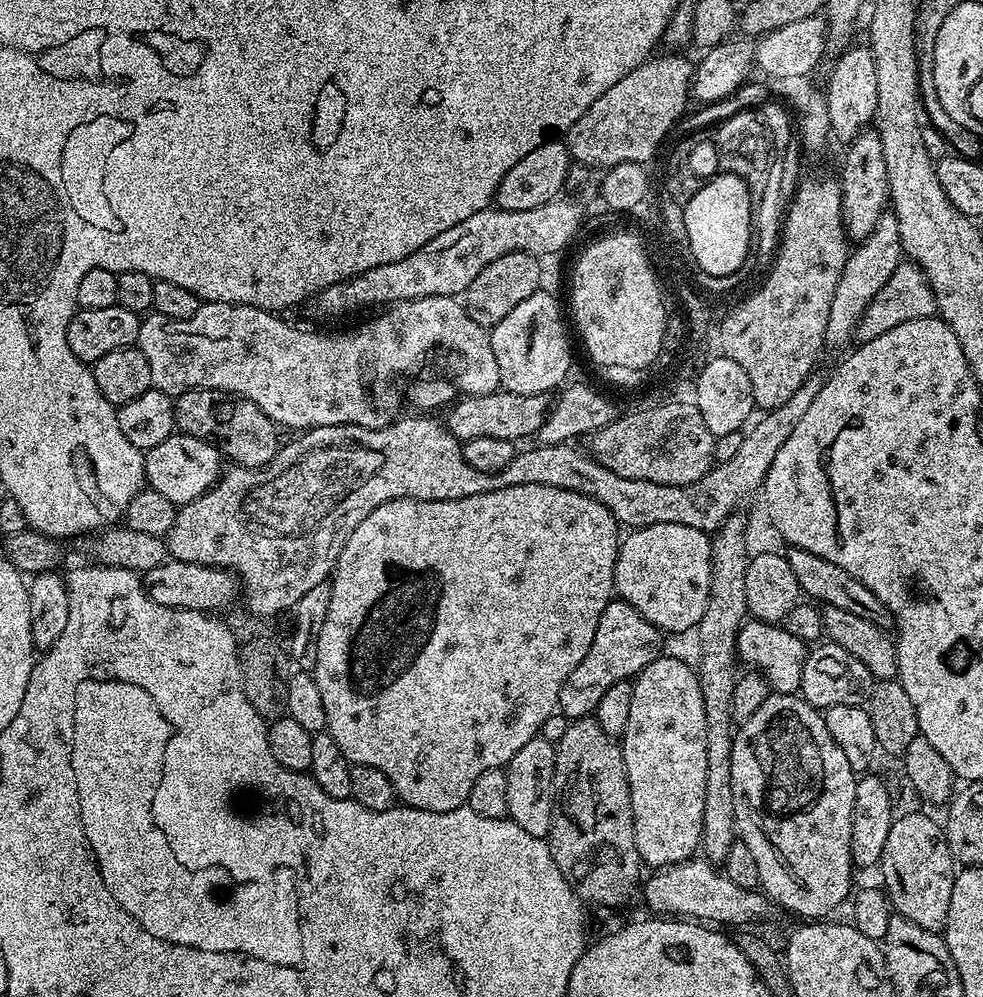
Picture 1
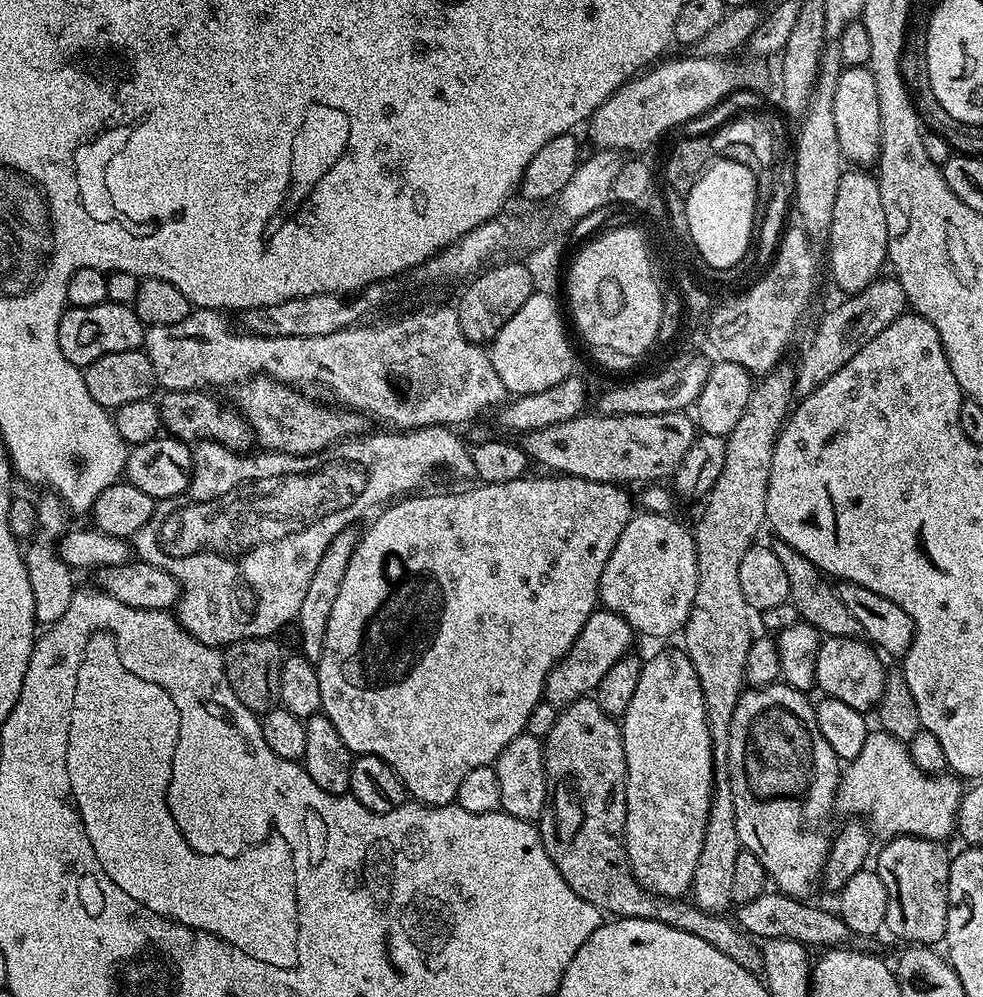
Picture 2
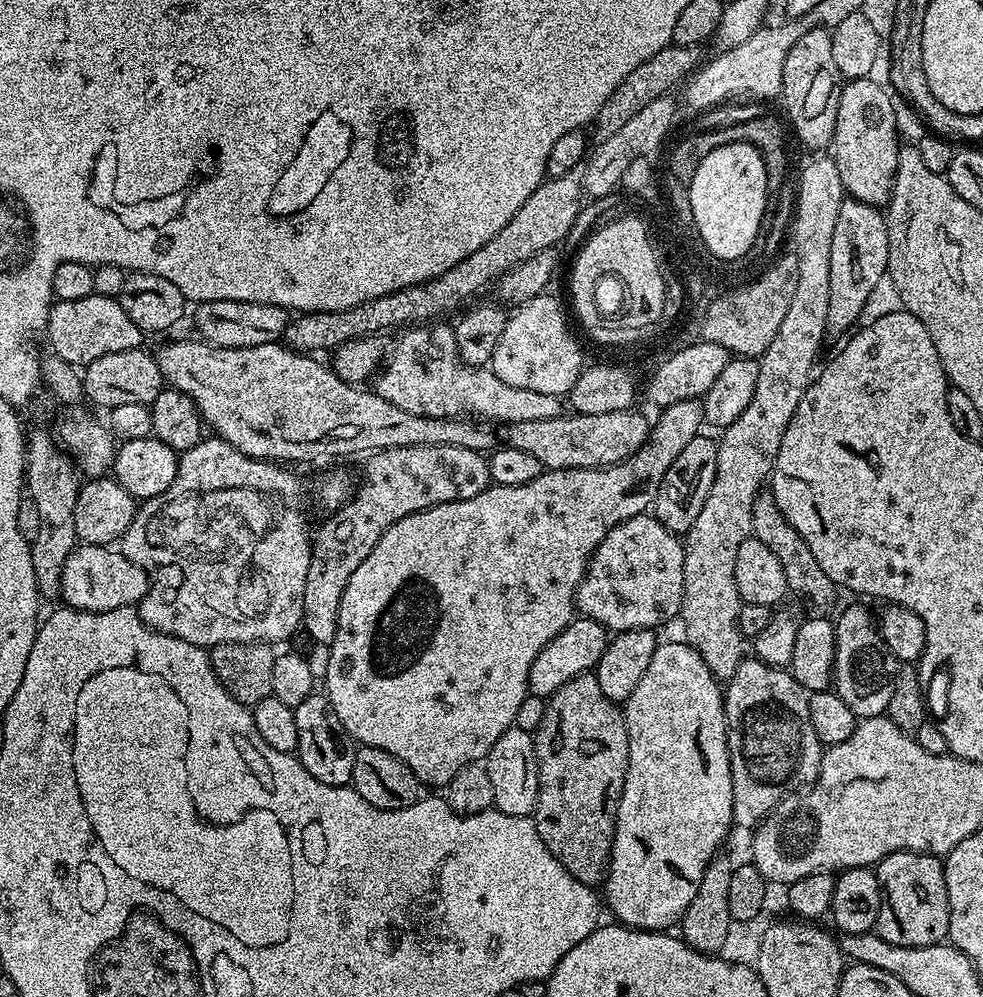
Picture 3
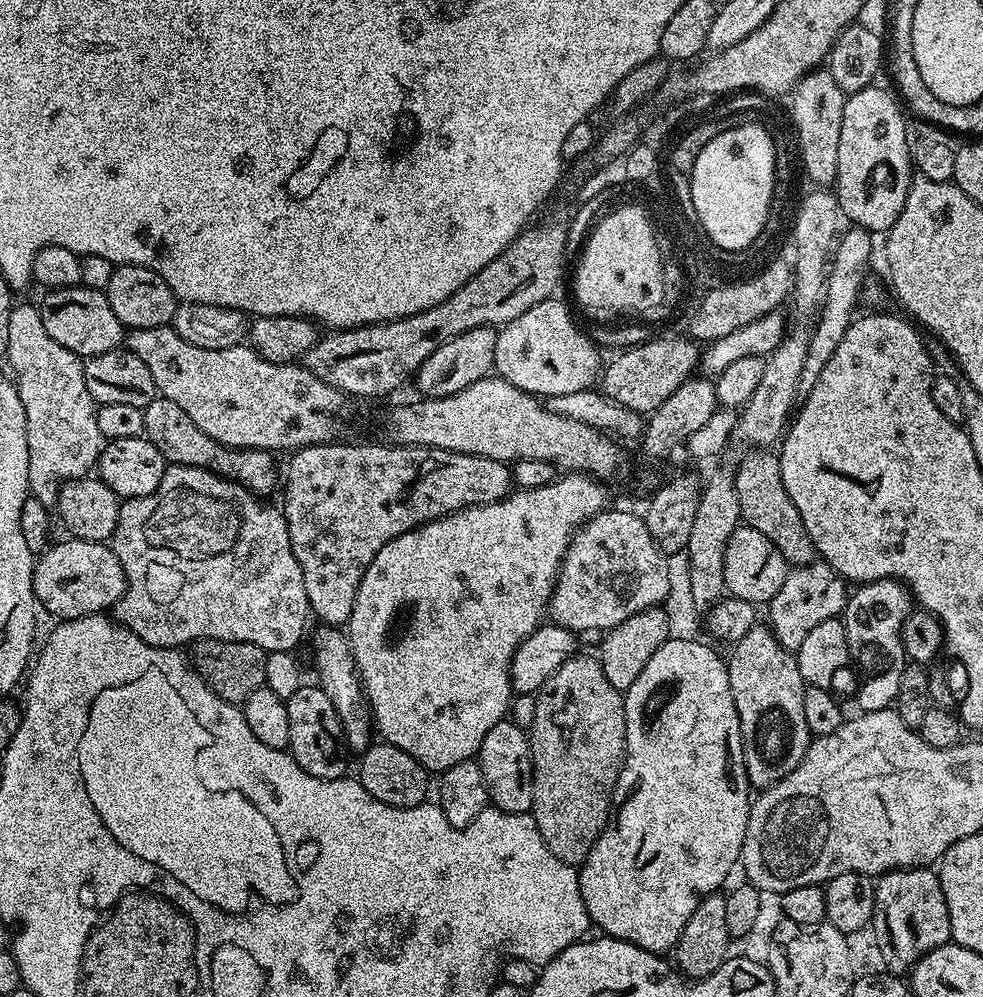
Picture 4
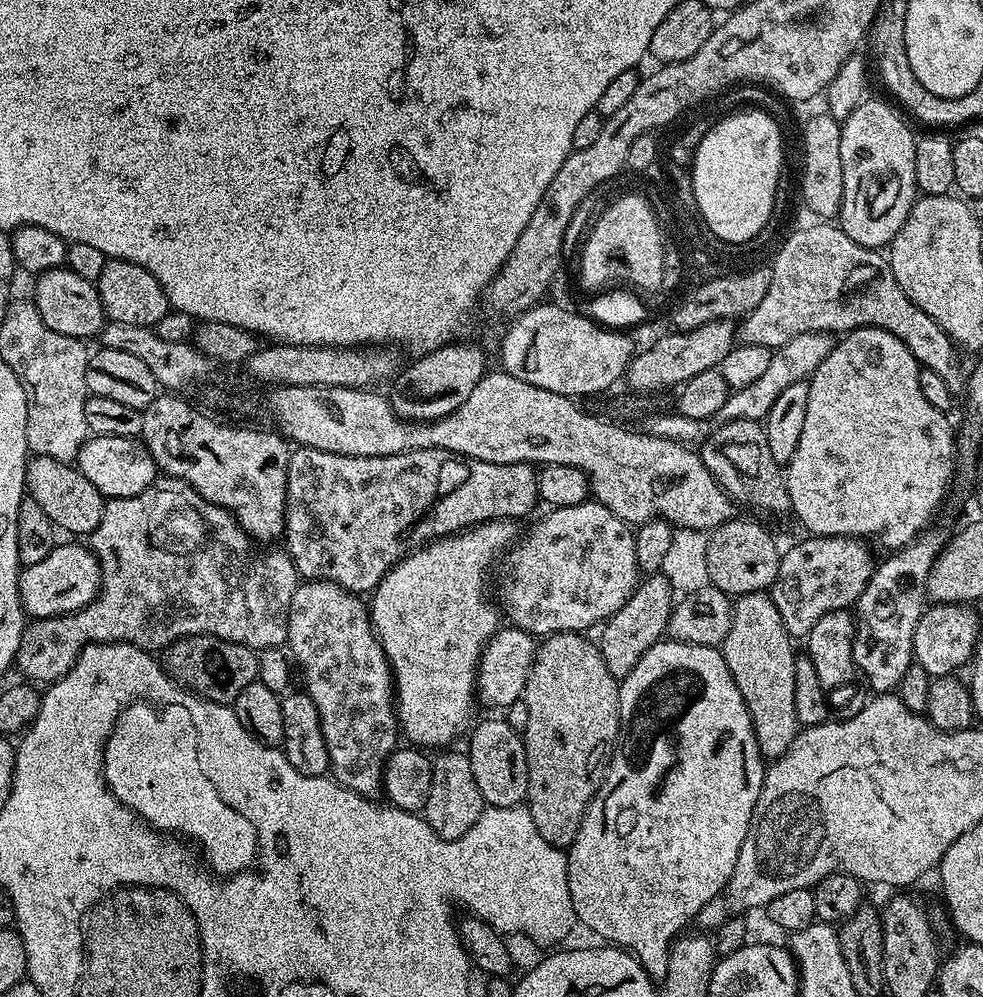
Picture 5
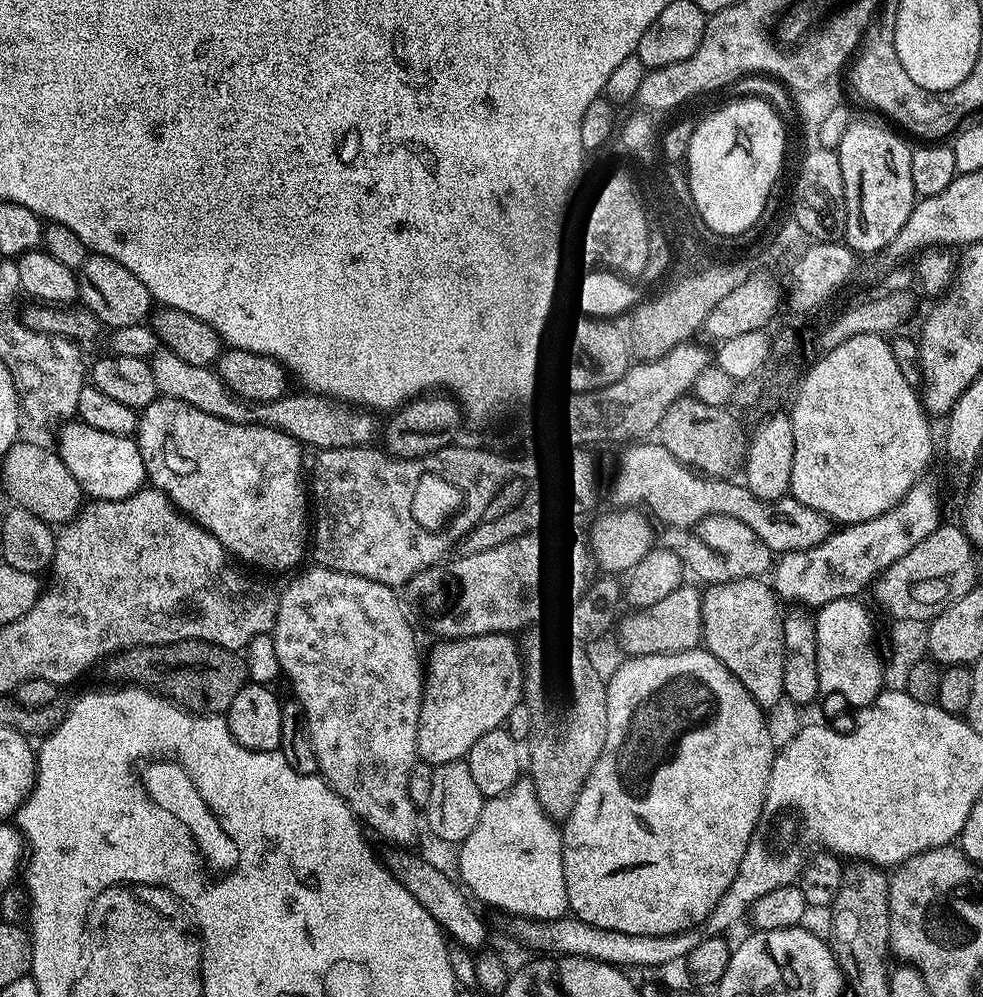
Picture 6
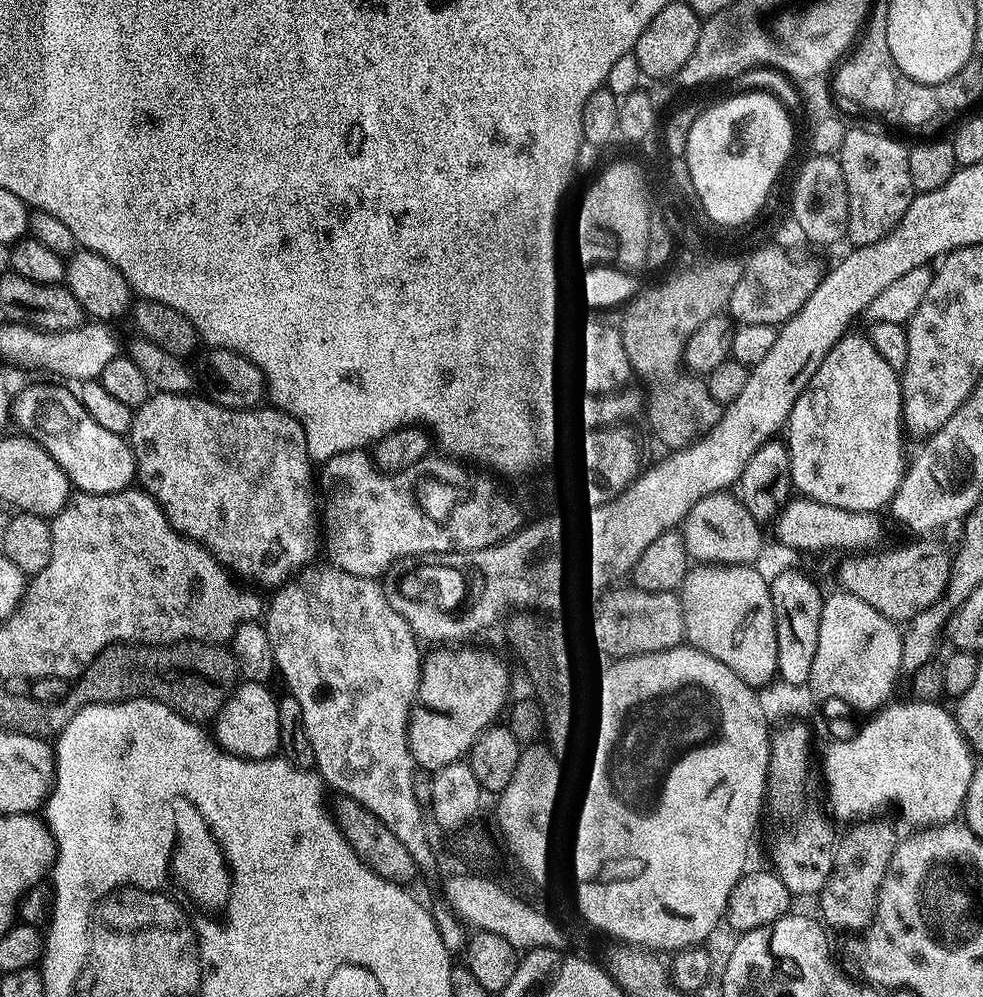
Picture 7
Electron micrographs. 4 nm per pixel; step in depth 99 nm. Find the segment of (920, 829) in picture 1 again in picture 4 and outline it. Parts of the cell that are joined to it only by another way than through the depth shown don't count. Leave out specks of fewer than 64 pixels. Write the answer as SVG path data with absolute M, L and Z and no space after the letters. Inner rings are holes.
M931 867L897 868L876 880L876 897L870 932L876 935L876 948L889 973L908 974L930 950L952 938L950 914L942 894L940 877Z

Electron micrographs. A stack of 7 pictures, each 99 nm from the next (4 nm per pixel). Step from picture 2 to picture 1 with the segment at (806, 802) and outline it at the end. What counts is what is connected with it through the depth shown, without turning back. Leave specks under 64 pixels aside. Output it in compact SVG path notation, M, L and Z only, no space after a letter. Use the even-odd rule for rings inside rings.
M769 694L766 702L746 718L744 724L735 729L732 738L732 753L730 754L730 782L734 786L734 806L736 807L736 831L739 843L750 846L750 854L754 854L754 863L758 865L760 888L765 896L772 901L777 909L785 908L800 918L824 918L827 912L832 912L840 903L849 899L852 888L852 872L854 865L850 854L850 838L852 827L850 818L854 814L854 794L858 774L846 762L846 754L838 750L838 742L830 738L830 730L826 730L823 715L817 709L810 707L796 694Z

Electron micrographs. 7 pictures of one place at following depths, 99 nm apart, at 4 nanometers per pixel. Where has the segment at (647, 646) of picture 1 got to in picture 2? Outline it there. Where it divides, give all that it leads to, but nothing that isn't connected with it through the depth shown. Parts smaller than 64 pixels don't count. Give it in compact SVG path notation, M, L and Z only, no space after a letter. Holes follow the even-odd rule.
M597 610L582 626L582 634L570 646L570 650L552 667L544 683L543 703L556 709L569 708L576 700L591 697L598 682L606 678L610 666L614 666L622 657L629 655L634 633L632 627L618 614L607 610Z

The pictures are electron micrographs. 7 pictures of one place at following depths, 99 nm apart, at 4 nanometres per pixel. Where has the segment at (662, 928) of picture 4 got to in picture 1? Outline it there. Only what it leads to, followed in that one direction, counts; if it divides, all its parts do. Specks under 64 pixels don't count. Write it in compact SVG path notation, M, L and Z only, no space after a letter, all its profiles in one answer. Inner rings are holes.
M662 654L650 666L646 666L634 680L634 699L630 701L630 722L626 722L626 734L622 738L624 761L628 771L628 785L630 786L630 802L634 814L634 838L638 846L638 854L649 869L669 868L671 864L680 864L684 860L693 859L694 853L700 848L700 835L702 834L702 810L706 802L706 710L702 706L702 690L697 669L692 668L684 660L676 656Z

